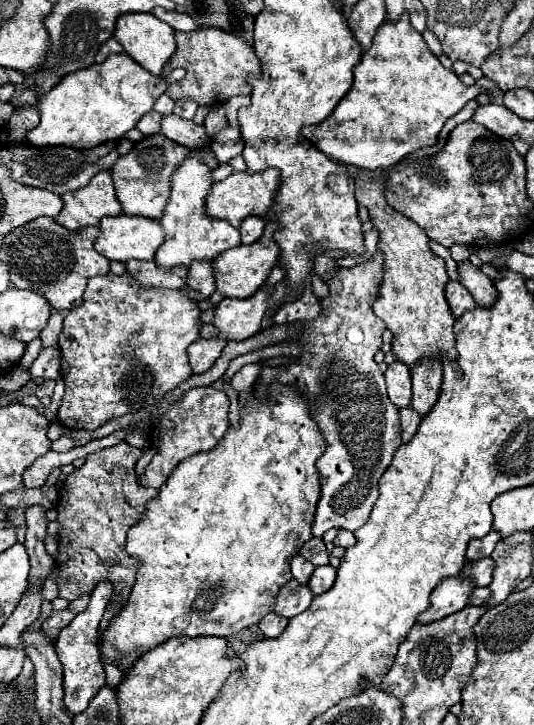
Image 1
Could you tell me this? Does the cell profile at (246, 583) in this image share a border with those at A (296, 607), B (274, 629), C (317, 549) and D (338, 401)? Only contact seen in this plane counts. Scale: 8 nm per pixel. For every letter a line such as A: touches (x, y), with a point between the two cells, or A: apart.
A: touches (278, 591)
B: touches (263, 616)
C: touches (303, 544)
D: touches (323, 437)

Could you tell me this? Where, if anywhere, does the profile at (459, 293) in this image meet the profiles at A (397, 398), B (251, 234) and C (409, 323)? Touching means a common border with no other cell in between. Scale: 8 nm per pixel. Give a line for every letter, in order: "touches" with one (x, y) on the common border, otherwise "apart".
A: apart
B: apart
C: touches (447, 301)

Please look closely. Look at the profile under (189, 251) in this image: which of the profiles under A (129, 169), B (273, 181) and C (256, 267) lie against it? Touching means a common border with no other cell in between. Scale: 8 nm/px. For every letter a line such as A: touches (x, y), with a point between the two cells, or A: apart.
A: touches (171, 184)
B: touches (216, 218)
C: touches (225, 251)

